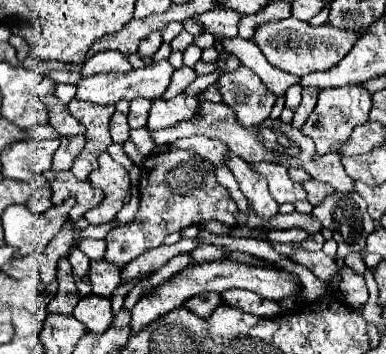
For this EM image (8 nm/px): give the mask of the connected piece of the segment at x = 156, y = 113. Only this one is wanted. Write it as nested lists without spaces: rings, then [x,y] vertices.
[[[178,95],[168,101],[156,99],[150,107],[148,129],[166,129],[190,121],[198,115],[198,105],[200,101],[196,97],[184,97],[184,95]]]

